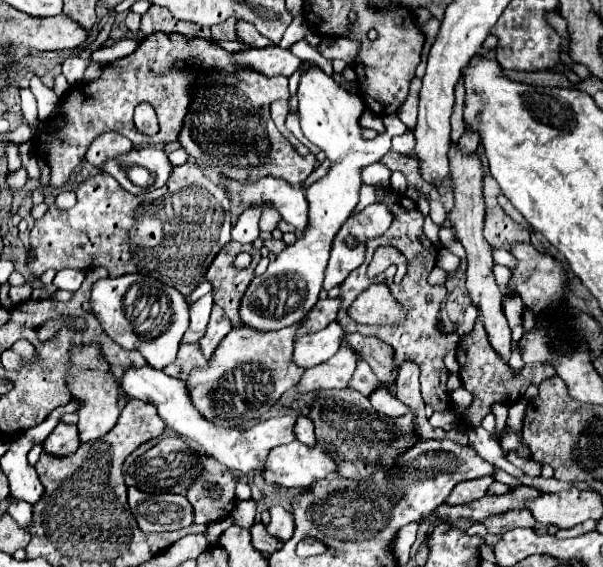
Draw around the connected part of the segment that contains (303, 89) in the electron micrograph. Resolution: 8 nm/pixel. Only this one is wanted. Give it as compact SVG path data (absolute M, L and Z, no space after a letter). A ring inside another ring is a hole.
M312 64L310 68L306 68L302 72L300 88L298 88L300 126L302 126L304 136L312 144L316 144L322 152L326 152L326 158L332 162L332 166L324 178L320 178L306 190L306 200L310 204L310 226L304 232L304 238L298 240L296 244L288 246L284 252L280 252L276 256L274 262L270 262L268 270L252 282L248 300L252 300L250 296L254 294L254 290L258 288L258 282L262 282L262 278L272 278L272 274L284 276L290 272L290 274L298 274L298 288L300 288L300 298L302 298L300 308L304 312L308 312L318 302L318 294L322 290L324 268L328 264L332 240L334 240L336 232L340 230L340 226L350 216L350 212L354 210L354 206L358 204L358 190L362 184L360 168L382 160L392 150L390 138L386 134L376 136L374 140L364 140L360 136L358 120L360 120L362 110L364 110L362 98L342 90L330 76L326 76L322 72L322 68L318 64ZM304 288L306 288L306 296L304 296Z

